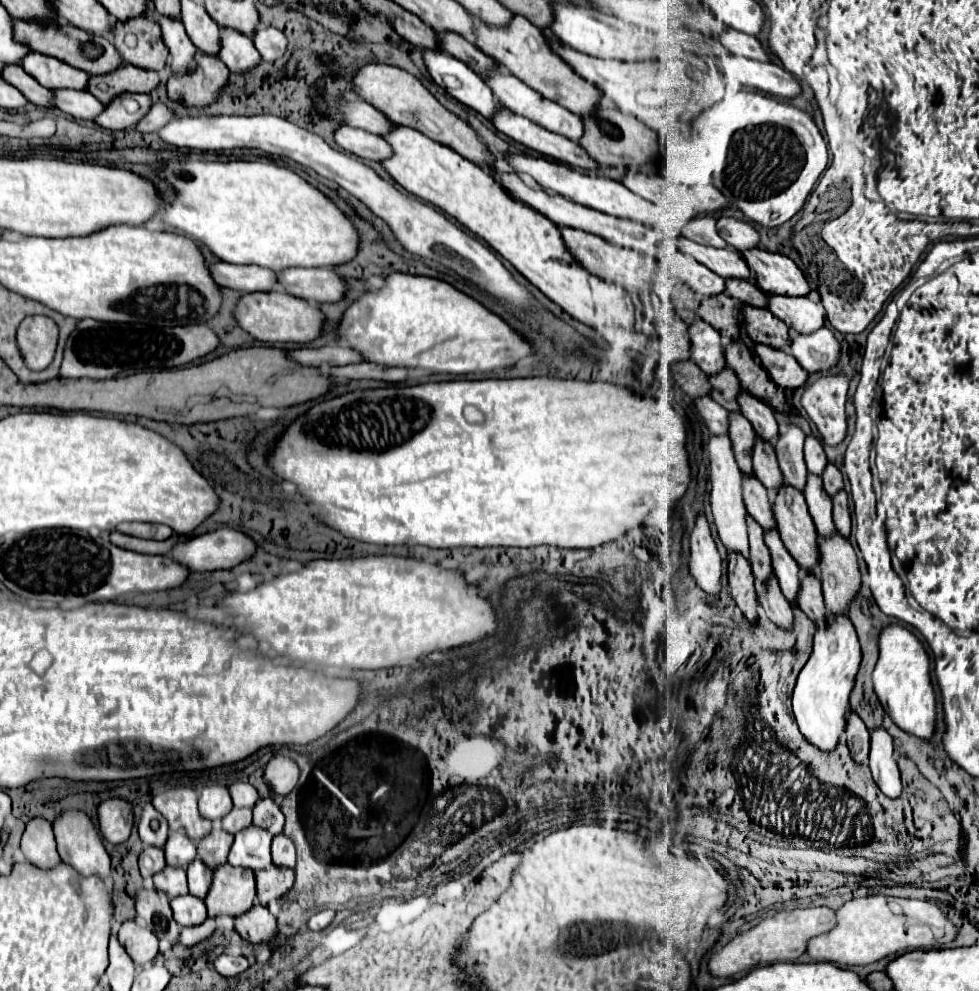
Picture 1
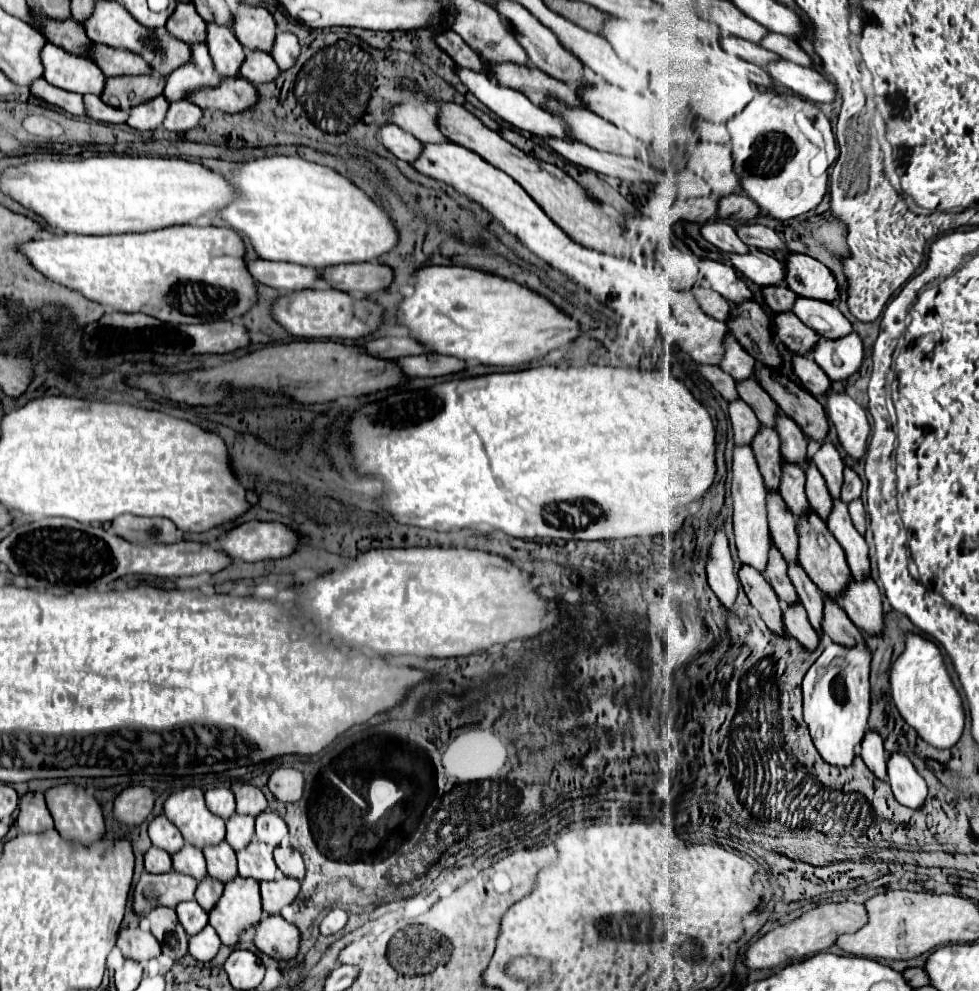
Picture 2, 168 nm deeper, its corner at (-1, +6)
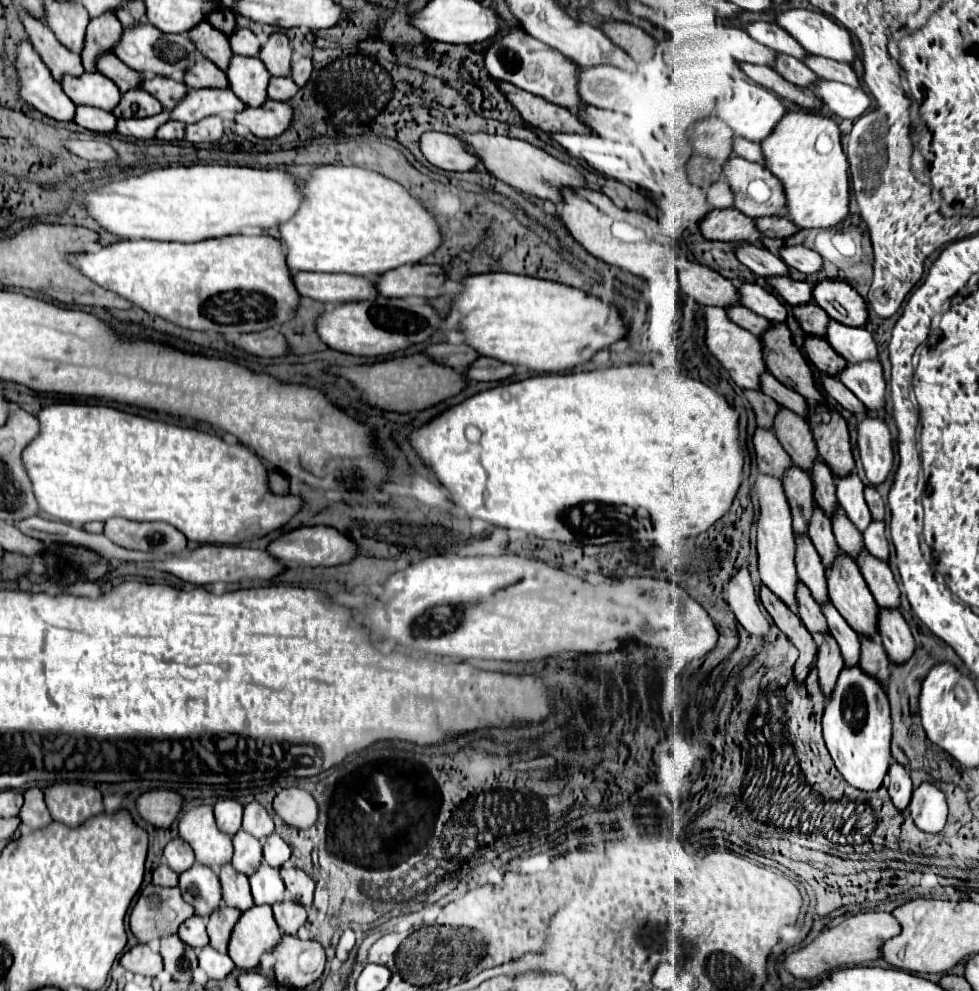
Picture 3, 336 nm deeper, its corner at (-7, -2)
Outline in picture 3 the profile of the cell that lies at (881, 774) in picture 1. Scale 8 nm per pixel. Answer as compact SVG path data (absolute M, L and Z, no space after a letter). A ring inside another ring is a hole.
M922 781L918 787L914 787L908 811L916 827L926 833L938 833L946 825L946 797L936 785L928 781Z

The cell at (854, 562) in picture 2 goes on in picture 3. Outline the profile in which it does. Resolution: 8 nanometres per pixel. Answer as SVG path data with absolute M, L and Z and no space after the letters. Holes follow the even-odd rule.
M860 551L856 555L856 563L860 567L862 577L866 579L866 585L870 587L876 603L880 607L898 607L900 603L900 589L894 581L894 575L882 559L876 559L870 551Z

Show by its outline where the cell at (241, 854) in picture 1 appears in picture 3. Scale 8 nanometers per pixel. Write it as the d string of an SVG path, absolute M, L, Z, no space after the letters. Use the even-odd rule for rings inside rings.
M262 863L248 879L256 905L264 905L264 903L272 905L286 899L286 887L278 869L272 869L266 863Z

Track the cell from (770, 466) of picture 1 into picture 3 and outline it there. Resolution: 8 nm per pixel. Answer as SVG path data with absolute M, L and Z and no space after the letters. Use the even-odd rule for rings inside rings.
M816 505L812 511L812 519L808 523L808 537L814 543L818 555L822 557L824 567L828 567L834 557L838 555L838 547L836 547L836 539L832 535L832 527L830 527L830 517Z

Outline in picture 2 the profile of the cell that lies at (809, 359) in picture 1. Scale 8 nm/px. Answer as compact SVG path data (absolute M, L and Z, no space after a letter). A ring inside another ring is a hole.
M856 333L846 335L846 339L818 341L818 347L810 353L810 357L832 381L846 381L862 367L864 343Z

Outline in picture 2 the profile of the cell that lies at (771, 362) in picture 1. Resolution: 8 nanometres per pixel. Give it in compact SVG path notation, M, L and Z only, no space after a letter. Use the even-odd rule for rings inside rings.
M792 357L792 365L794 365L794 373L800 377L802 385L812 393L812 395L824 395L830 391L832 381L828 379L828 375L818 367L818 363L810 357Z

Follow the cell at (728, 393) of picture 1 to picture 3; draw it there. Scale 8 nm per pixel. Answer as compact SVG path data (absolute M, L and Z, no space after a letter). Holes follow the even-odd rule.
M780 407L774 419L774 425L772 425L772 433L778 437L778 441L782 443L784 451L792 457L792 461L800 469L808 471L812 461L818 457L808 421L792 413L790 409Z

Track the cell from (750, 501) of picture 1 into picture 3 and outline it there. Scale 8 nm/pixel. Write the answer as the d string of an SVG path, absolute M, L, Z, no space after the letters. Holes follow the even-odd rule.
M796 535L796 571L800 581L812 591L812 597L818 603L828 603L824 565L808 535Z

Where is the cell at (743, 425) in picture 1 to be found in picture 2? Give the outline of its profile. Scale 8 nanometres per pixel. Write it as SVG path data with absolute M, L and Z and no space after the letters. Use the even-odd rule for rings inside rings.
M762 427L762 431L758 433L758 439L754 439L752 443L752 451L758 459L766 487L772 493L778 493L780 477L782 477L782 453L780 453L778 433L770 427Z

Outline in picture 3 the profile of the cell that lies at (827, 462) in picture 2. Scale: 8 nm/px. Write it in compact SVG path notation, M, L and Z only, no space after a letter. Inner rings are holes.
M850 473L846 477L836 477L838 503L844 507L848 519L852 519L858 531L864 531L866 525L872 521L862 491L864 491L864 483L858 479L856 473Z

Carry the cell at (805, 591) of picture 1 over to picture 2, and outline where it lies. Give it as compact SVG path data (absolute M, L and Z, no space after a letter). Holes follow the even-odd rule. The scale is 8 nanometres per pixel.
M826 597L824 603L826 603L826 615L824 615L824 623L822 623L824 633L828 637L832 637L832 641L838 645L866 647L862 631L858 631L858 627L854 627L854 623L848 619L846 611L842 611L834 599Z

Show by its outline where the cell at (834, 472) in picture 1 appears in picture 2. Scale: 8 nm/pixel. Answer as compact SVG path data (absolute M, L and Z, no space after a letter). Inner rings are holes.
M846 467L844 471L844 485L842 485L842 501L850 503L854 499L862 497L862 479L858 477L856 471Z

